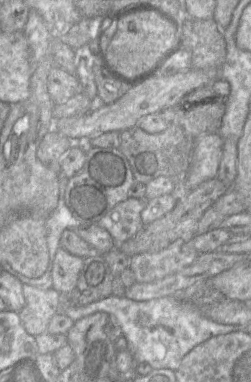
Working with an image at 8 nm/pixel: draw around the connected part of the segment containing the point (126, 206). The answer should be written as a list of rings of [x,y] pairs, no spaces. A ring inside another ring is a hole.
[[[129,197],[118,203],[98,224],[111,234],[117,245],[122,244],[136,235],[144,226],[141,212],[145,205],[145,199]]]

